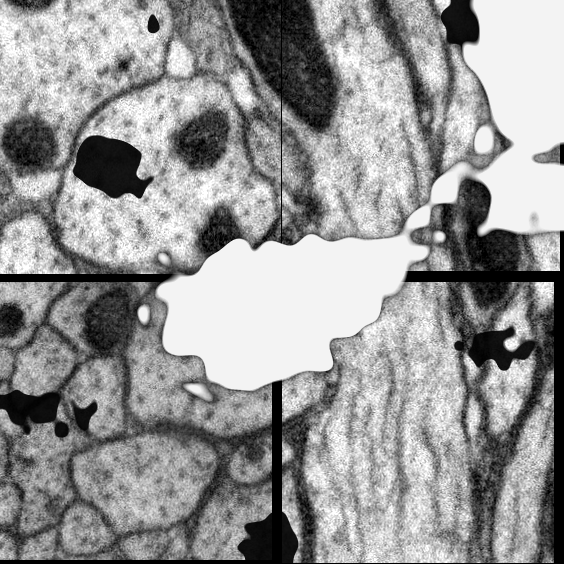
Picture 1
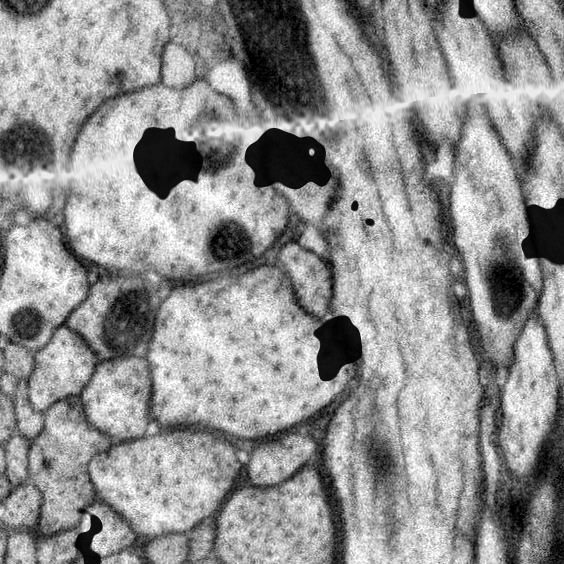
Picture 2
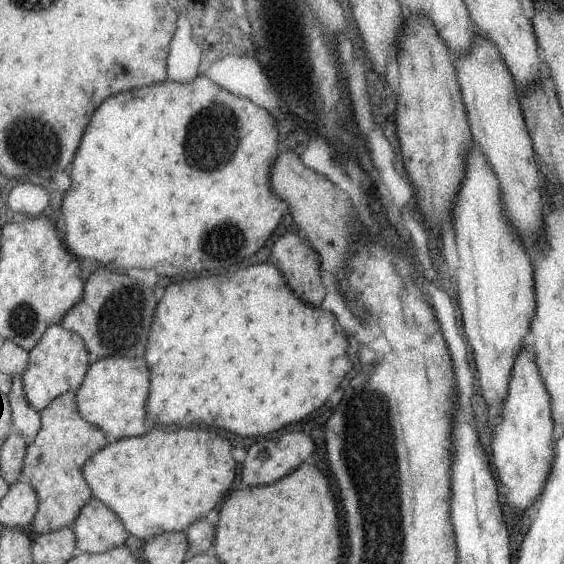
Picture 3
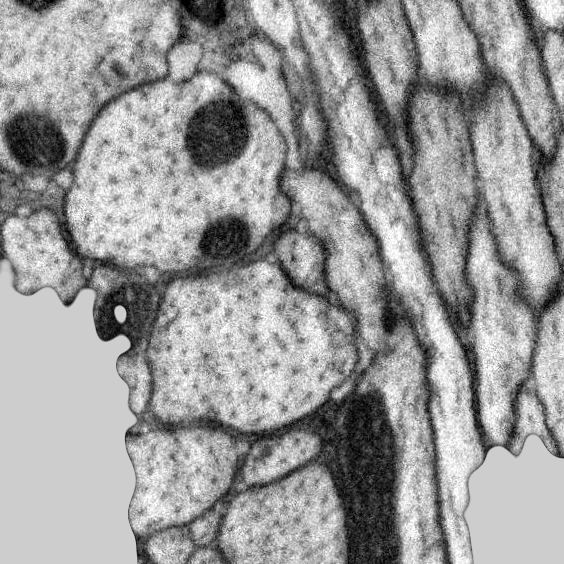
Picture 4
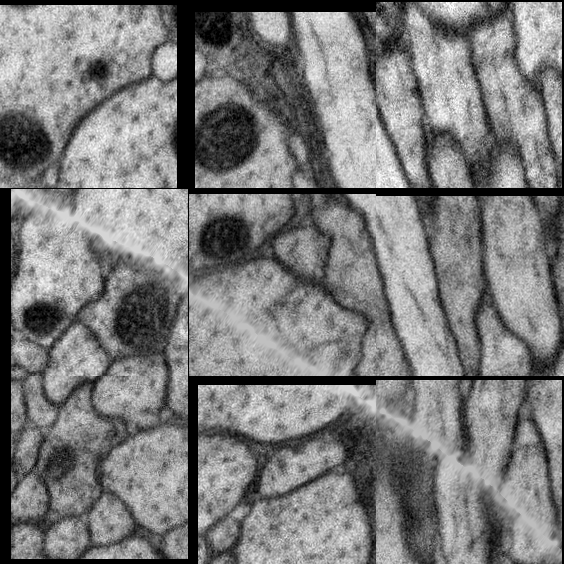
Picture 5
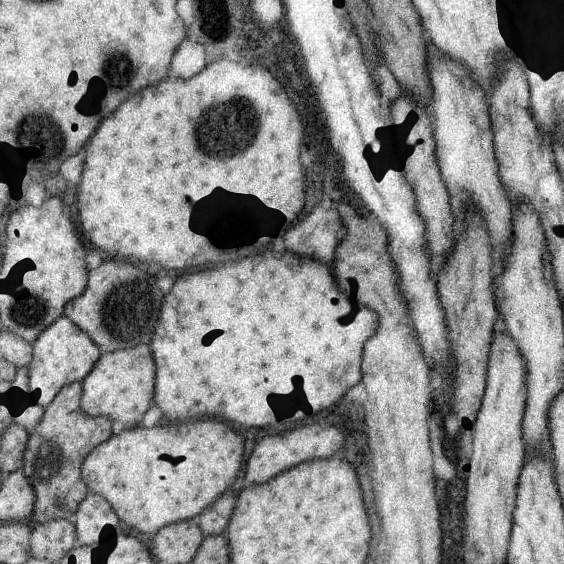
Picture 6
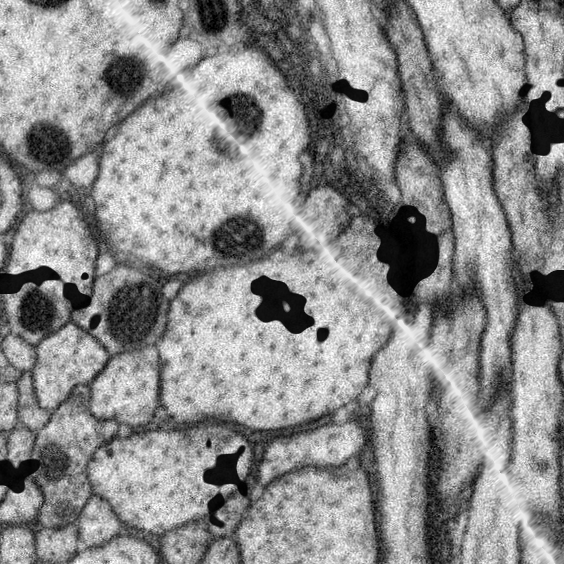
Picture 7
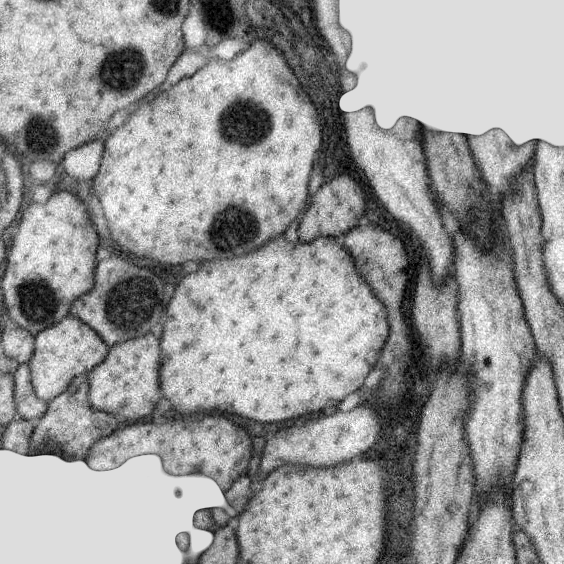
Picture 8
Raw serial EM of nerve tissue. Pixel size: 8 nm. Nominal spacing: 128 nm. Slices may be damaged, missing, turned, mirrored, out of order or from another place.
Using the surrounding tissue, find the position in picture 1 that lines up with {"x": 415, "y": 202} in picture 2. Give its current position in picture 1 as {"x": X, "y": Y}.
{"x": 404, "y": 191}

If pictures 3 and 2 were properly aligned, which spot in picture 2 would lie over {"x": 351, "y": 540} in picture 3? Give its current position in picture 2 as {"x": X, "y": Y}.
{"x": 358, "y": 539}

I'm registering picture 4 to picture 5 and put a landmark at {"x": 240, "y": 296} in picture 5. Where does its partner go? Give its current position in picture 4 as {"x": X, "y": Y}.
{"x": 245, "y": 292}

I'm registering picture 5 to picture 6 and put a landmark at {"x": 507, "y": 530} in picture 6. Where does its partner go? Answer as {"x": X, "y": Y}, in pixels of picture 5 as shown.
{"x": 510, "y": 536}

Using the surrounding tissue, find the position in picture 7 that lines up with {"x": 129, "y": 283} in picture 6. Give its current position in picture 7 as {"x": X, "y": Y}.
{"x": 134, "y": 289}

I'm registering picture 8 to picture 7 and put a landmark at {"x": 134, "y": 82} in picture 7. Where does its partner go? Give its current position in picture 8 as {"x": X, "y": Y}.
{"x": 129, "y": 76}

